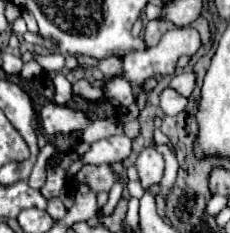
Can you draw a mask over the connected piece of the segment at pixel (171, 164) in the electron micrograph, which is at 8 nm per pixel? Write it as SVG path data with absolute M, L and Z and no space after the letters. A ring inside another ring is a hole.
M152 143L152 147L156 147L162 155L164 155L164 161L166 161L166 169L164 169L164 179L162 179L162 195L166 195L166 189L176 181L176 171L178 171L178 161L176 161L176 155L174 151L168 147L168 145L158 145L158 143Z

